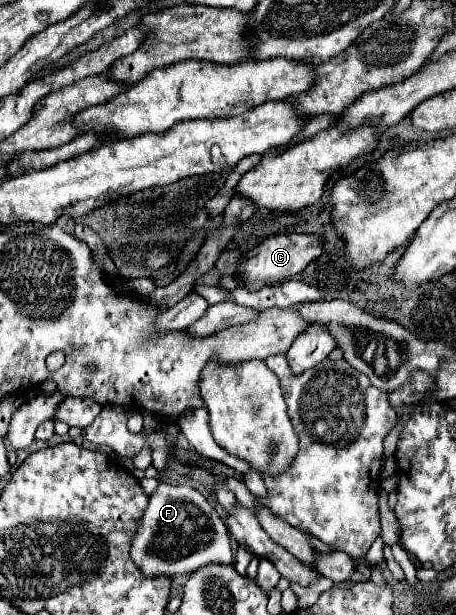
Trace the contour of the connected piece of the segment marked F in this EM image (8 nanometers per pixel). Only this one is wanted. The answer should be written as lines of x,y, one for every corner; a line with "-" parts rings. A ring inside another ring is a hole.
160,482
150,494
146,512
142,514
140,522
136,522
130,558
148,578
190,574
196,568
212,562
232,564
230,536
218,512
198,490
192,486
172,486

